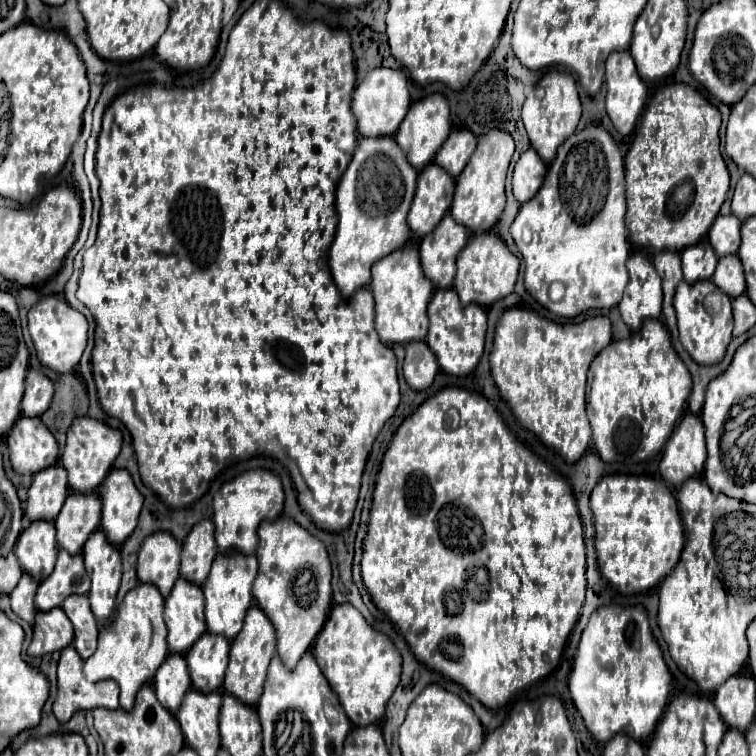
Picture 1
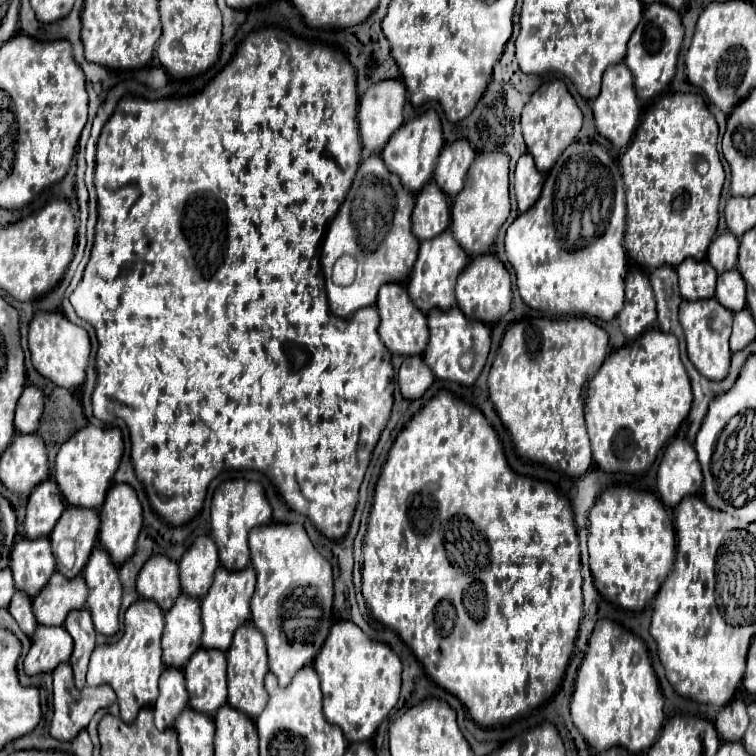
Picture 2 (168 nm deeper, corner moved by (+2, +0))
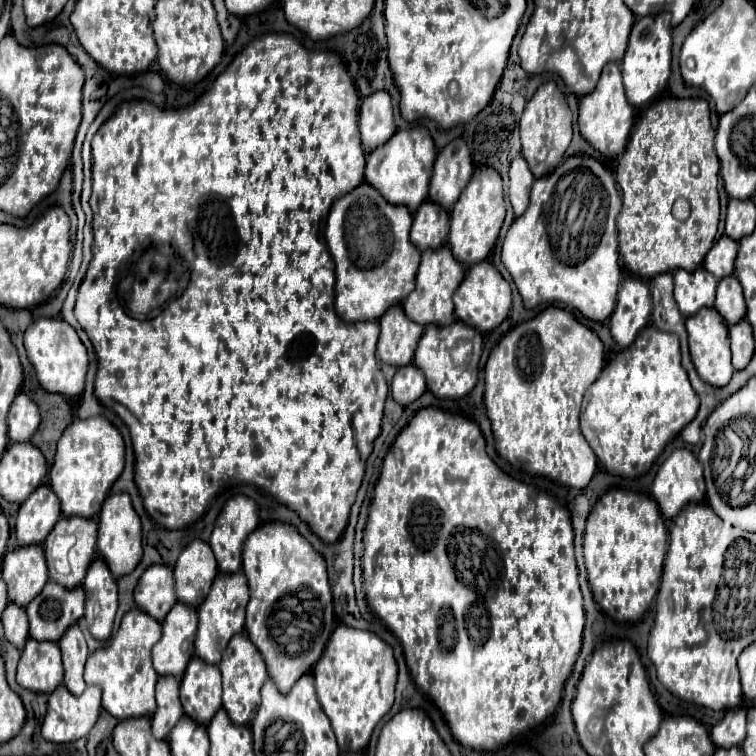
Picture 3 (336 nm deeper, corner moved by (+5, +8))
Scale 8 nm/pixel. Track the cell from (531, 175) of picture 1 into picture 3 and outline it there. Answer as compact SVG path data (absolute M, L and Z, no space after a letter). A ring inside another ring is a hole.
M519 155L511 161L511 169L509 169L509 201L513 205L515 215L519 217L527 205L529 205L529 193L531 193L531 185L535 181L533 173L529 171L529 165L525 163L525 159Z

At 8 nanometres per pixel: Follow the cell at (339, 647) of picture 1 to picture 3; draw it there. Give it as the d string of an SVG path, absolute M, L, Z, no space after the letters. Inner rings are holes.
M341 623L331 633L321 659L313 667L313 677L319 703L331 721L339 749L343 753L365 749L375 725L393 705L397 661L391 645L375 633L357 631L355 627L345 627Z

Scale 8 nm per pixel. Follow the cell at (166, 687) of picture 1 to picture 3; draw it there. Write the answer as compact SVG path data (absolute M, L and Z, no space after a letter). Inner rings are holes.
M161 675L159 677L157 687L155 687L157 709L151 715L153 735L157 739L169 737L169 731L183 717L181 701L177 699L177 691L179 691L179 679L173 679L173 675Z

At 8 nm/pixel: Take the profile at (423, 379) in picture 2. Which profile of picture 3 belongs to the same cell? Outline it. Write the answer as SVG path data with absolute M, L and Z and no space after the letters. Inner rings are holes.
M409 363L409 367L399 367L391 383L391 395L401 405L409 405L415 399L419 399L421 393L425 393L425 389L425 377L417 371L415 363Z

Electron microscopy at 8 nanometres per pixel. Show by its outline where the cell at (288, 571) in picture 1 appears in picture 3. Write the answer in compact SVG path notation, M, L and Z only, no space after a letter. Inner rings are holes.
M271 521L251 531L245 539L243 573L251 589L245 631L261 651L269 677L281 693L287 693L303 673L313 669L335 629L325 559L295 525Z

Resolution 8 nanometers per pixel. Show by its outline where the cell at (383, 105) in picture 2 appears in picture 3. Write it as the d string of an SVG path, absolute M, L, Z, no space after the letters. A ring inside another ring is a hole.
M375 91L375 95L363 99L359 109L359 131L365 151L373 151L391 139L395 133L395 123L389 93Z

